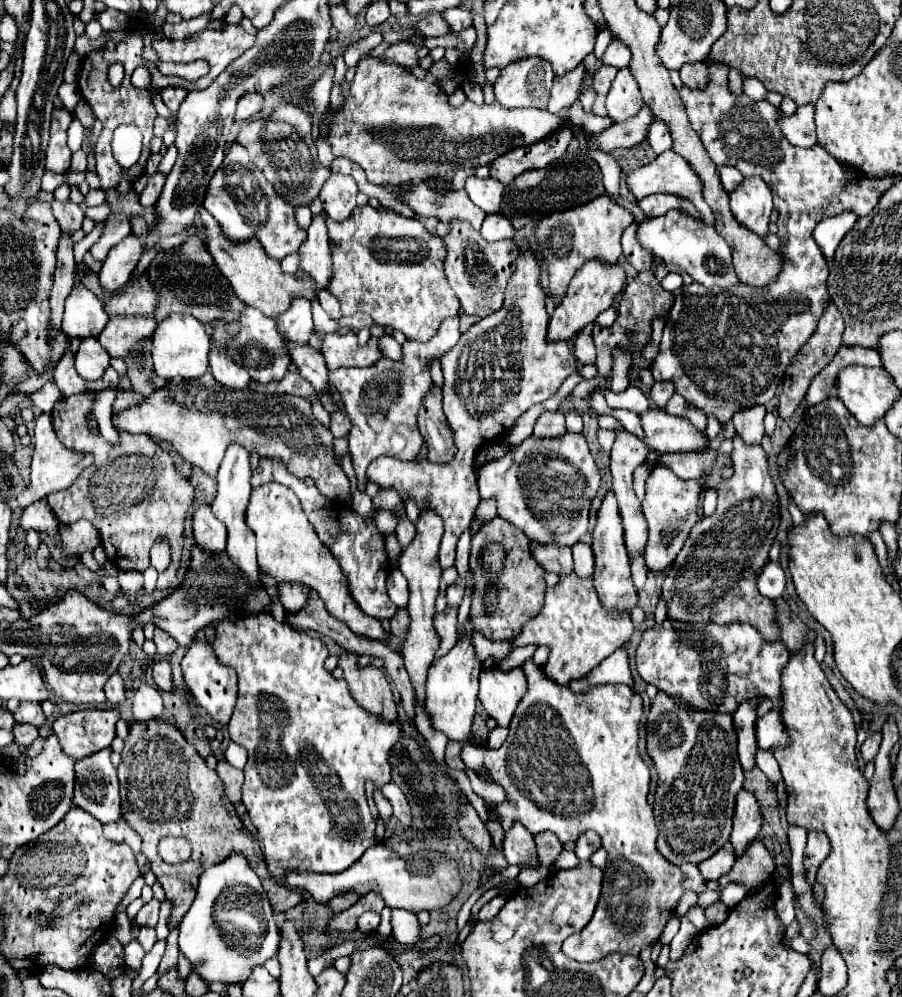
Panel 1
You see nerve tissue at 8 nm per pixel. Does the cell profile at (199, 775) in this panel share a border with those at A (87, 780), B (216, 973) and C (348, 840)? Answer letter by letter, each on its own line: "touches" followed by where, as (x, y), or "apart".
A: touches (119, 793)
B: touches (220, 862)
C: touches (272, 877)

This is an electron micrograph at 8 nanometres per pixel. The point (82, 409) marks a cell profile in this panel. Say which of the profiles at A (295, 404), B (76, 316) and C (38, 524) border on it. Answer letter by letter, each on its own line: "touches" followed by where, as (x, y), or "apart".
A: touches (137, 433)
B: apart
C: touches (51, 510)

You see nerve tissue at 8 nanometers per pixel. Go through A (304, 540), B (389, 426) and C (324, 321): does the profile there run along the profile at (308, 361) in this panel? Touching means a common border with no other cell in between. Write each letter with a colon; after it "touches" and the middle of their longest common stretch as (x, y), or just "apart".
A: apart
B: touches (328, 379)
C: apart

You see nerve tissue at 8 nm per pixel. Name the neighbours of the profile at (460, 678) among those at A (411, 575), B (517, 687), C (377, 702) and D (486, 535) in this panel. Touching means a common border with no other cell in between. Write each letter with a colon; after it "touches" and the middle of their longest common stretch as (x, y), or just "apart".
A: touches (426, 682)
B: touches (478, 684)
C: apart
D: touches (472, 624)

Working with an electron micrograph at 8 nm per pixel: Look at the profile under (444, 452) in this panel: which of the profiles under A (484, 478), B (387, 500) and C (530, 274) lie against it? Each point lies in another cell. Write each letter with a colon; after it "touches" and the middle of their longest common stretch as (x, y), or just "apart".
A: apart
B: apart
C: touches (449, 430)

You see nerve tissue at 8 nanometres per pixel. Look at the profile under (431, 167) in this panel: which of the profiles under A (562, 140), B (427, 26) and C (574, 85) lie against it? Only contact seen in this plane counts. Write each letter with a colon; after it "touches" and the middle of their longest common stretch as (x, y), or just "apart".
A: touches (527, 145)
B: apart
C: touches (554, 113)

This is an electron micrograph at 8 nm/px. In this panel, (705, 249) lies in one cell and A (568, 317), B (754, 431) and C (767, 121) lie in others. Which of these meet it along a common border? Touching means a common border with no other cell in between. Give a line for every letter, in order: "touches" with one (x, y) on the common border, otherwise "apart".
A: apart
B: apart
C: touches (724, 288)

